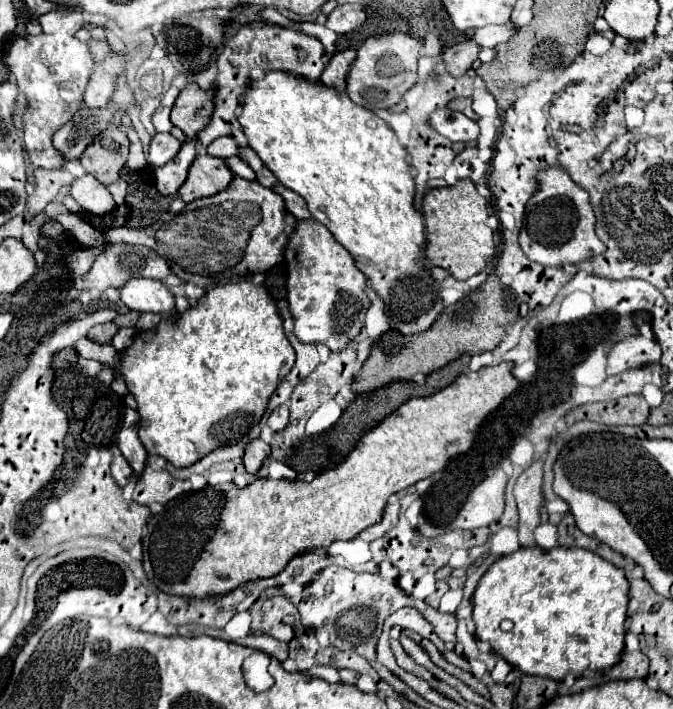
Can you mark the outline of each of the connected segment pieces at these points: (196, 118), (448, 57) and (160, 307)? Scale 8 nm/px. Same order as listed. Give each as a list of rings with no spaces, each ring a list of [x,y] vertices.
[[[188,84],[176,98],[172,106],[170,120],[188,138],[196,136],[212,116],[212,90],[204,92],[198,84]]]
[[[464,40],[454,44],[452,48],[444,50],[442,60],[446,62],[446,74],[460,78],[466,74],[466,70],[472,66],[472,62],[478,58],[478,44],[474,40]]]
[[[132,278],[120,288],[120,300],[136,312],[166,314],[174,310],[174,296],[164,282],[148,278]]]

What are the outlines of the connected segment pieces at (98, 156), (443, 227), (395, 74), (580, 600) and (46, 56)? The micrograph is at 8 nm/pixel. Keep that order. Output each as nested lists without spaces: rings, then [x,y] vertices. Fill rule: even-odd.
[[[108,126],[84,150],[80,162],[86,172],[92,174],[100,184],[112,184],[120,178],[120,170],[124,168],[126,158],[126,134],[118,126]]]
[[[456,182],[454,186],[434,188],[422,198],[422,214],[428,226],[428,242],[424,254],[434,266],[444,268],[456,280],[466,280],[486,268],[486,260],[494,254],[494,232],[486,226],[488,202],[472,186],[472,182]]]
[[[402,32],[368,38],[362,44],[356,62],[352,64],[352,70],[348,72],[346,92],[352,98],[352,102],[356,102],[368,110],[392,108],[416,84],[418,60],[422,56],[436,56],[440,52],[443,52],[443,45],[440,44],[436,34],[428,34],[422,40],[416,40]]]
[[[532,546],[518,548],[516,552],[498,558],[486,570],[474,592],[472,620],[476,624],[476,636],[482,642],[488,642],[490,648],[514,668],[520,668],[526,674],[562,680],[566,674],[578,674],[586,668],[604,670],[620,658],[626,632],[626,606],[628,580],[624,570],[584,548],[556,546],[552,550],[542,550]],[[506,618],[514,622],[510,632],[500,630],[500,622]]]
[[[66,6],[66,10],[38,16],[38,22],[42,26],[42,34],[14,40],[8,52],[10,62],[6,64],[16,76],[18,88],[28,98],[28,110],[24,114],[24,148],[32,164],[38,168],[60,168],[64,166],[64,156],[52,146],[52,134],[60,130],[60,126],[64,126],[80,108],[94,72],[94,60],[86,42],[74,38],[74,32],[80,30],[84,22],[80,8]]]

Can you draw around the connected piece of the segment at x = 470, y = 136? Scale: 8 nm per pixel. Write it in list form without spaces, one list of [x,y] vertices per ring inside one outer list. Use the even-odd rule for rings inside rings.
[[[442,108],[432,112],[430,116],[430,126],[446,136],[450,142],[472,142],[478,138],[478,124],[464,116],[462,112],[454,112],[450,108]]]

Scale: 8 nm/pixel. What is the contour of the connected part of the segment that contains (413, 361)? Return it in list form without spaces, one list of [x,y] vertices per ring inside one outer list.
[[[492,270],[488,280],[478,290],[474,290],[474,298],[470,294],[470,296],[464,296],[462,300],[458,300],[452,306],[452,314],[442,312],[440,318],[426,332],[418,332],[418,334],[410,334],[410,336],[404,336],[398,330],[386,332],[372,346],[368,360],[364,362],[362,370],[356,374],[356,378],[352,382],[352,392],[354,394],[370,392],[388,382],[412,380],[416,374],[430,374],[430,372],[446,366],[448,362],[460,358],[462,352],[464,354],[482,354],[482,352],[494,350],[500,344],[500,338],[502,338],[506,326],[518,318],[520,300],[516,298],[516,294],[512,294],[510,290],[506,292],[506,290],[508,288],[502,286],[500,278]]]

